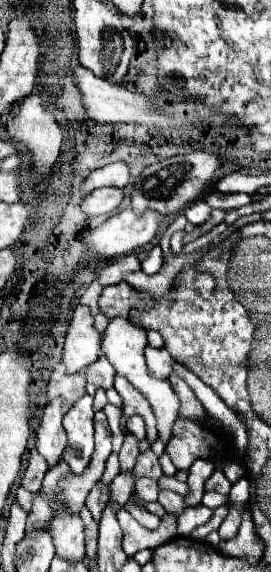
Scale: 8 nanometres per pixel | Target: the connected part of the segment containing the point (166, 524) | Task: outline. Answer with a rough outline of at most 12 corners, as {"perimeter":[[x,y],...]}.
{"perimeter":[[126,508],[118,510],[128,556],[176,536],[176,518],[166,514],[158,530],[142,528]]}

